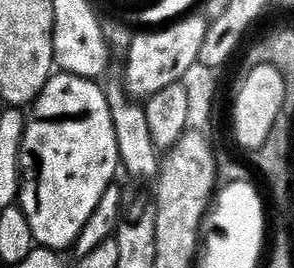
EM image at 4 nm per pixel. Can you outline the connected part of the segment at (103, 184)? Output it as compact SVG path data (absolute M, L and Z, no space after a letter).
M59 72L52 75L43 93L30 105L27 129L19 151L21 191L18 203L29 218L36 245L52 250L70 249L78 240L81 230L85 230L85 222L89 222L93 210L97 210L101 194L105 194L110 184L116 183L115 175L120 175L117 130L113 130L107 93L99 86L96 81Z

